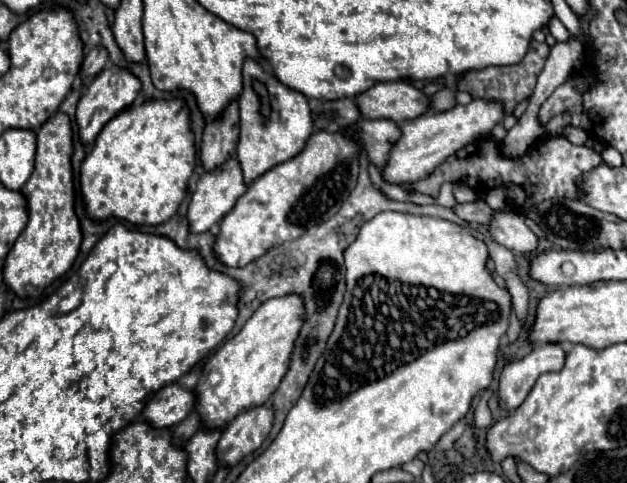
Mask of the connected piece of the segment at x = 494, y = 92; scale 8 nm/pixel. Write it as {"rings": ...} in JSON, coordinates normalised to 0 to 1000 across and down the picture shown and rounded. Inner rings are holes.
{"rings":[[[847,83],[844,104],[841,104],[841,112],[837,112],[837,120],[831,128],[815,133],[815,137],[780,137],[780,141],[770,141],[770,145],[748,145],[742,153],[742,161],[732,170],[729,182],[748,190],[754,203],[799,211],[802,215],[802,232],[815,236],[828,211],[834,211],[837,203],[847,199],[847,190],[853,182],[856,149],[863,149],[872,116],[876,116],[876,95],[869,87]]]}

